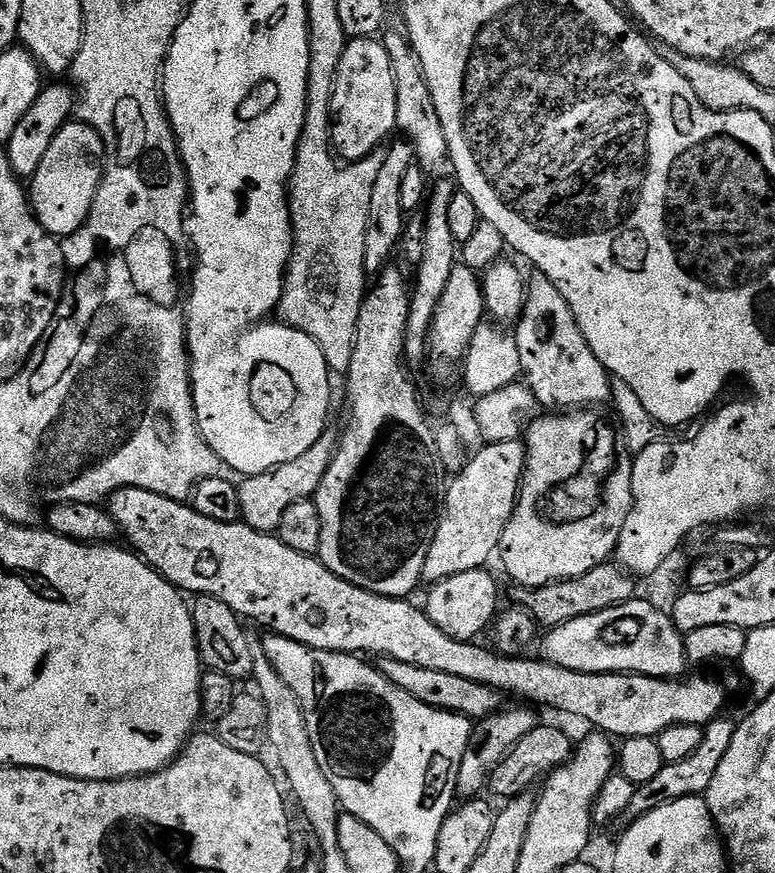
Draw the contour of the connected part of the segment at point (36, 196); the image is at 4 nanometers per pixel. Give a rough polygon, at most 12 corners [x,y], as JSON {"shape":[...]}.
{"shape":[[69,122],[30,178],[36,220],[51,236],[88,221],[104,143]]}

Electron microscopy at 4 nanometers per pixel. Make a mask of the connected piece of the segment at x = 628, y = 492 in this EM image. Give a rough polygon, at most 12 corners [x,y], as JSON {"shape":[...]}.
{"shape":[[593,406],[526,429],[498,549],[521,589],[615,553],[634,456]]}

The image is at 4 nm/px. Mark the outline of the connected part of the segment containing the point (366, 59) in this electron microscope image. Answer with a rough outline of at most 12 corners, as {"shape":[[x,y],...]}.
{"shape":[[349,39],[332,87],[330,144],[366,158],[396,132],[386,46]]}

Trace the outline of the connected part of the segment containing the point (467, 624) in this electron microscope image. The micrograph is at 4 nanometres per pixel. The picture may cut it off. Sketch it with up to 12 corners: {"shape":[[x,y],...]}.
{"shape":[[488,570],[427,589],[424,613],[455,640],[476,642],[497,619]]}

